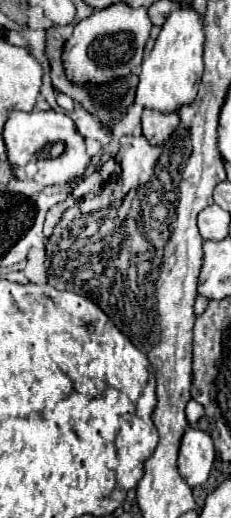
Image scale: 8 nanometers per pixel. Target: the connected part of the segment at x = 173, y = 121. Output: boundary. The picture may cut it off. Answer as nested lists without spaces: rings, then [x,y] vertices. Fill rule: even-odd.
[[[144,109],[144,113],[142,113],[142,133],[152,145],[164,143],[178,123],[180,123],[180,119],[178,119],[176,111],[162,113],[162,111]]]

